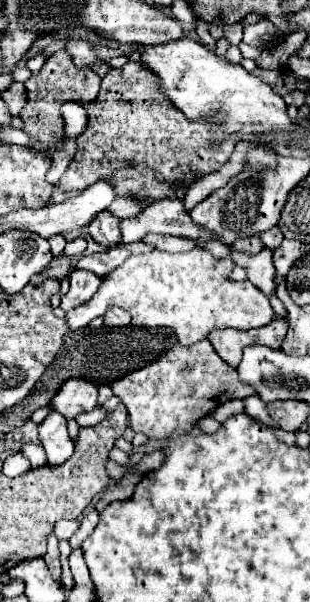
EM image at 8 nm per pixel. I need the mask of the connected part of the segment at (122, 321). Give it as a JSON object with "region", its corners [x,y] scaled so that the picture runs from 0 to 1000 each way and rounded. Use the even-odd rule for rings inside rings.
{"region":[[[352,510],[339,520],[339,540],[345,543],[403,543],[423,537],[423,523],[397,517],[390,510]]]}

